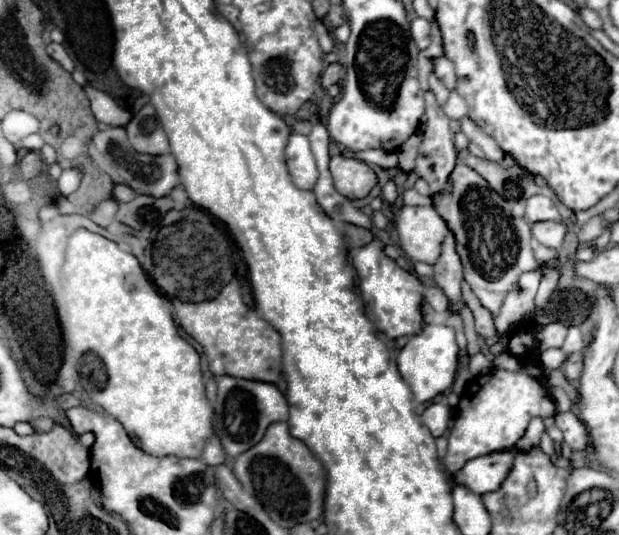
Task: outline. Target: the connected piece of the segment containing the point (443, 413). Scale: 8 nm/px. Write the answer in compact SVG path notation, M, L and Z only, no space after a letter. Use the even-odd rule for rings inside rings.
M432 403L426 407L426 411L420 415L420 421L430 429L432 437L440 437L450 421L450 407L446 403Z

